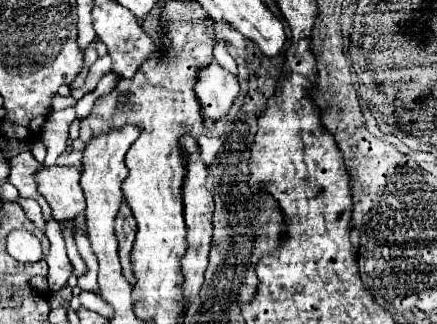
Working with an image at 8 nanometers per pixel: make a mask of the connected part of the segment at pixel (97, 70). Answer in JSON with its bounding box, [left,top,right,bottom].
[71,56,111,100]

